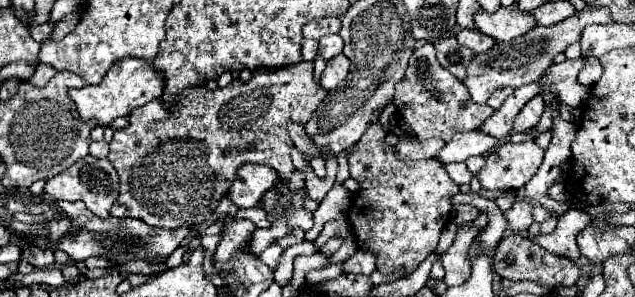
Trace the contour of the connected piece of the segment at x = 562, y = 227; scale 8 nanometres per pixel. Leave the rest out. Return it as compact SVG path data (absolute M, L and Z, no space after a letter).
M570 208L568 212L564 212L558 220L558 226L552 234L548 236L538 236L538 238L530 238L532 242L536 242L538 246L542 246L544 250L558 254L558 256L568 256L570 260L578 260L580 258L580 250L576 244L576 236L580 230L584 230L590 224L590 214L578 208Z

